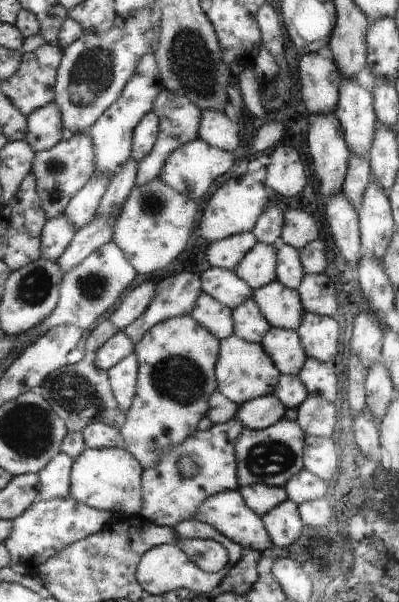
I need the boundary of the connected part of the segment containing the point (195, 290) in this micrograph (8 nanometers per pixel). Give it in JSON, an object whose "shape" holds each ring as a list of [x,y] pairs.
{"shape":[[[191,272],[173,274],[157,281],[147,312],[124,330],[125,334],[129,334],[136,345],[139,344],[147,332],[160,322],[190,315],[201,294],[202,280]]]}

